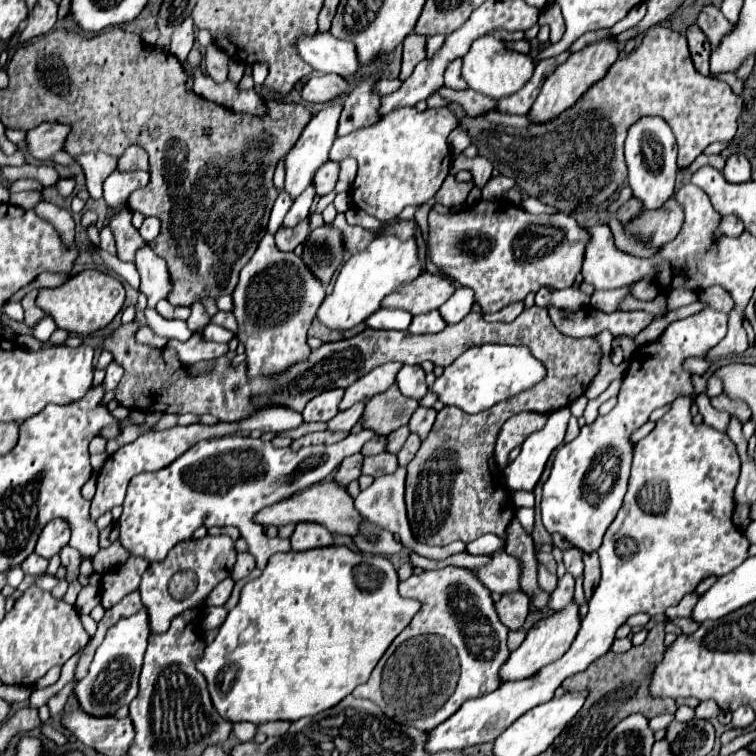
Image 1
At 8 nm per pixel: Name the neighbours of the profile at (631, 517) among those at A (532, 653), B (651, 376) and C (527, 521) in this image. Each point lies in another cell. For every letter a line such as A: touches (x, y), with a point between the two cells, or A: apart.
A: touches (552, 661)
B: touches (622, 499)
C: apart

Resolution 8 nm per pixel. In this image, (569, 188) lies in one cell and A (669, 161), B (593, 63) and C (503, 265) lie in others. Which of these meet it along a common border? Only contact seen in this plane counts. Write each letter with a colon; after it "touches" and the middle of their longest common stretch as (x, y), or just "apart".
A: touches (671, 131)
B: touches (576, 101)
C: touches (565, 212)

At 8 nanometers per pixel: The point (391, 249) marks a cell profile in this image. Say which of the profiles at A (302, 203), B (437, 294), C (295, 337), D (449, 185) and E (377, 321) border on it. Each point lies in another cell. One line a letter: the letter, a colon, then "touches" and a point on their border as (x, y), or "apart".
A: apart
B: touches (398, 287)
C: touches (319, 305)
D: apart
E: touches (372, 313)

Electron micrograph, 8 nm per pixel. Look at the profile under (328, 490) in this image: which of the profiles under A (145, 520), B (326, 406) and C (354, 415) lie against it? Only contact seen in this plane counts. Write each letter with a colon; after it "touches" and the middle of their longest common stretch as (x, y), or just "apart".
A: touches (287, 498)
B: apart
C: apart

